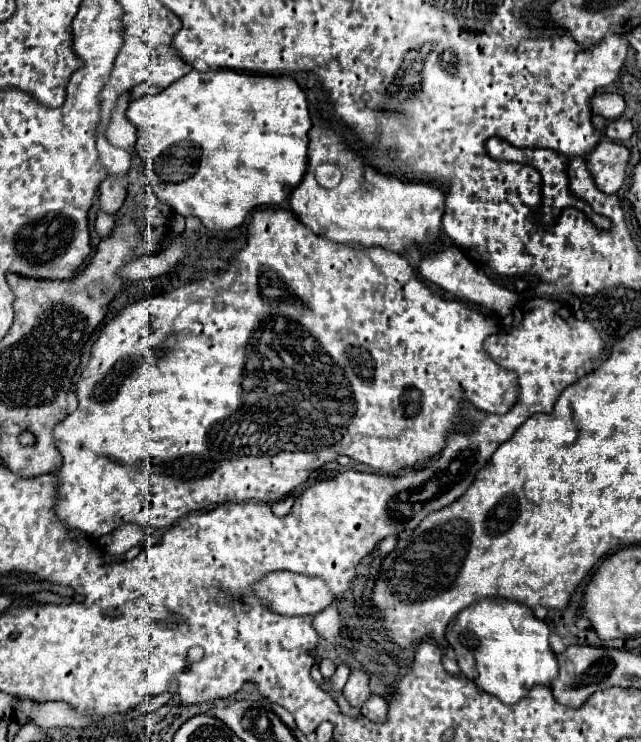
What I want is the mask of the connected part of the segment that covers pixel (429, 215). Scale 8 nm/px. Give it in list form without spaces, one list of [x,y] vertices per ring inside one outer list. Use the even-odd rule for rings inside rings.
[[[315,124],[309,132],[309,170],[303,178],[303,182],[297,186],[297,190],[291,196],[291,210],[301,220],[305,226],[309,226],[315,234],[327,236],[329,240],[335,242],[357,242],[363,246],[379,246],[391,252],[403,254],[403,248],[409,244],[431,244],[435,236],[439,236],[441,228],[441,218],[445,210],[445,194],[435,186],[435,184],[403,184],[397,178],[391,178],[383,172],[379,172],[377,166],[373,166],[366,157],[347,144],[346,139],[341,134],[335,134],[331,128]],[[323,162],[337,164],[343,172],[343,180],[337,188],[327,190],[321,188],[315,180],[315,168]]]

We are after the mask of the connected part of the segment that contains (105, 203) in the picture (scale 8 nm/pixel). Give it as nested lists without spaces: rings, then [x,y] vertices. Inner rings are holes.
[[[105,178],[99,188],[99,210],[105,214],[115,214],[125,202],[125,188],[119,178]]]

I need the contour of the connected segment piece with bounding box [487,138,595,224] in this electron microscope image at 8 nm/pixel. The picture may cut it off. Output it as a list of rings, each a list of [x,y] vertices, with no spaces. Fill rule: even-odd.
[[[491,138],[487,142],[487,150],[491,154],[491,158],[497,160],[509,160],[509,162],[519,162],[519,164],[529,164],[533,168],[537,168],[537,172],[541,172],[543,184],[541,184],[541,224],[555,224],[557,218],[561,216],[563,208],[569,206],[581,206],[581,210],[587,216],[593,216],[595,212],[589,208],[589,204],[585,204],[583,200],[577,200],[577,196],[573,196],[569,192],[569,178],[567,178],[567,160],[565,156],[553,152],[553,150],[545,150],[545,148],[515,148],[509,142],[501,140],[501,138]],[[551,212],[551,214],[547,214]]]

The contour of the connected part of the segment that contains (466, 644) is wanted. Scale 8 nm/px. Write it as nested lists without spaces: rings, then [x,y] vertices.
[[[477,600],[447,624],[445,638],[455,652],[461,672],[505,704],[519,702],[537,684],[547,686],[559,670],[549,646],[549,626],[537,620],[527,606],[511,600]]]

